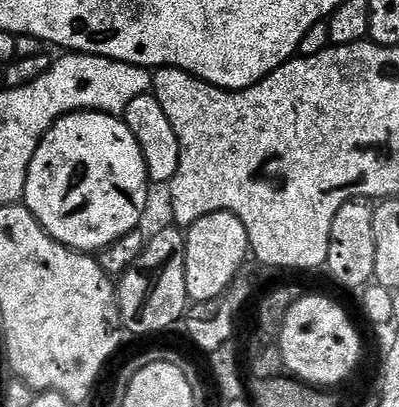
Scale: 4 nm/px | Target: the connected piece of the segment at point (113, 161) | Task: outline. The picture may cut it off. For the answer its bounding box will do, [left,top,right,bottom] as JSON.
[23,111,148,255]

